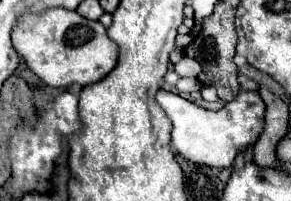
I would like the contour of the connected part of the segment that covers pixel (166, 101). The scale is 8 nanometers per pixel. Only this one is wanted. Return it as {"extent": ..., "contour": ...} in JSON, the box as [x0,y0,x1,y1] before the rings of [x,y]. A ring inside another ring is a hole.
{"extent":[156,89,264,167],"contour":[[[160,89],[156,93],[158,105],[172,121],[172,151],[186,157],[192,163],[208,167],[230,167],[236,153],[244,151],[250,143],[256,143],[264,129],[264,101],[256,91],[240,91],[234,101],[226,103],[220,111],[208,111],[182,99],[176,93]]]}

